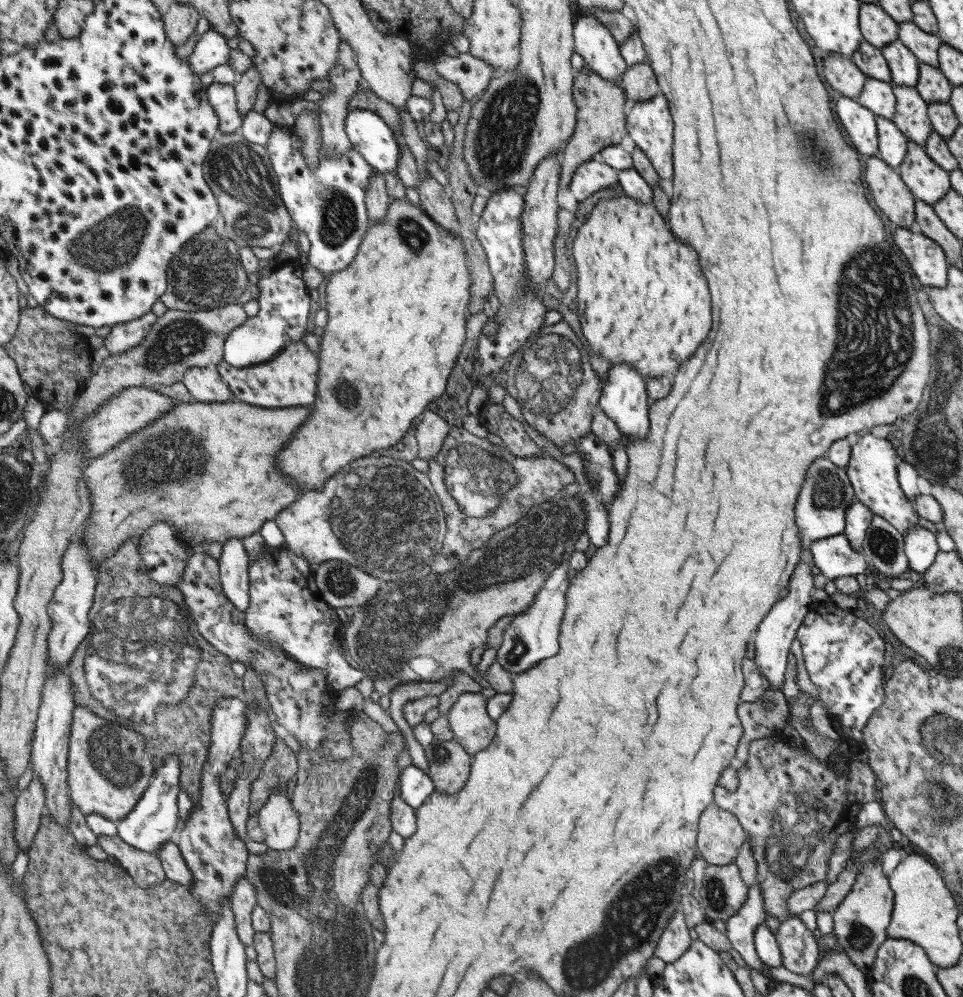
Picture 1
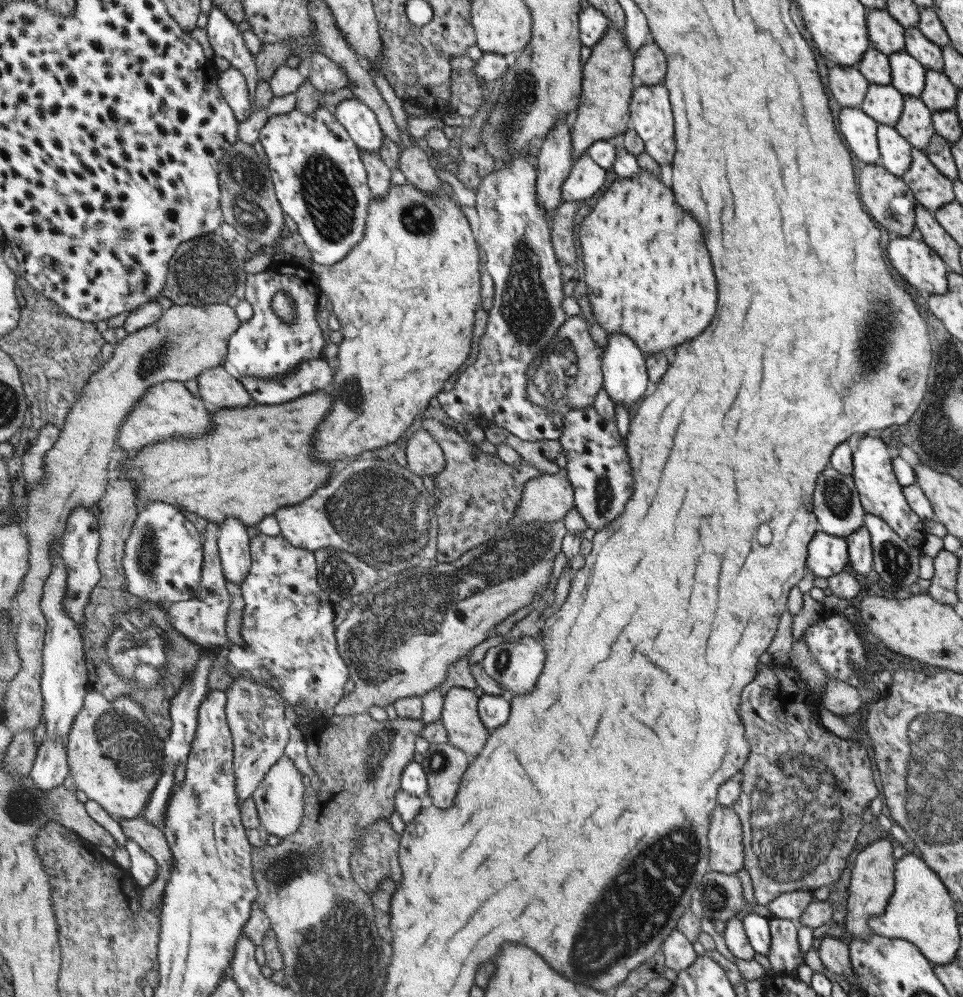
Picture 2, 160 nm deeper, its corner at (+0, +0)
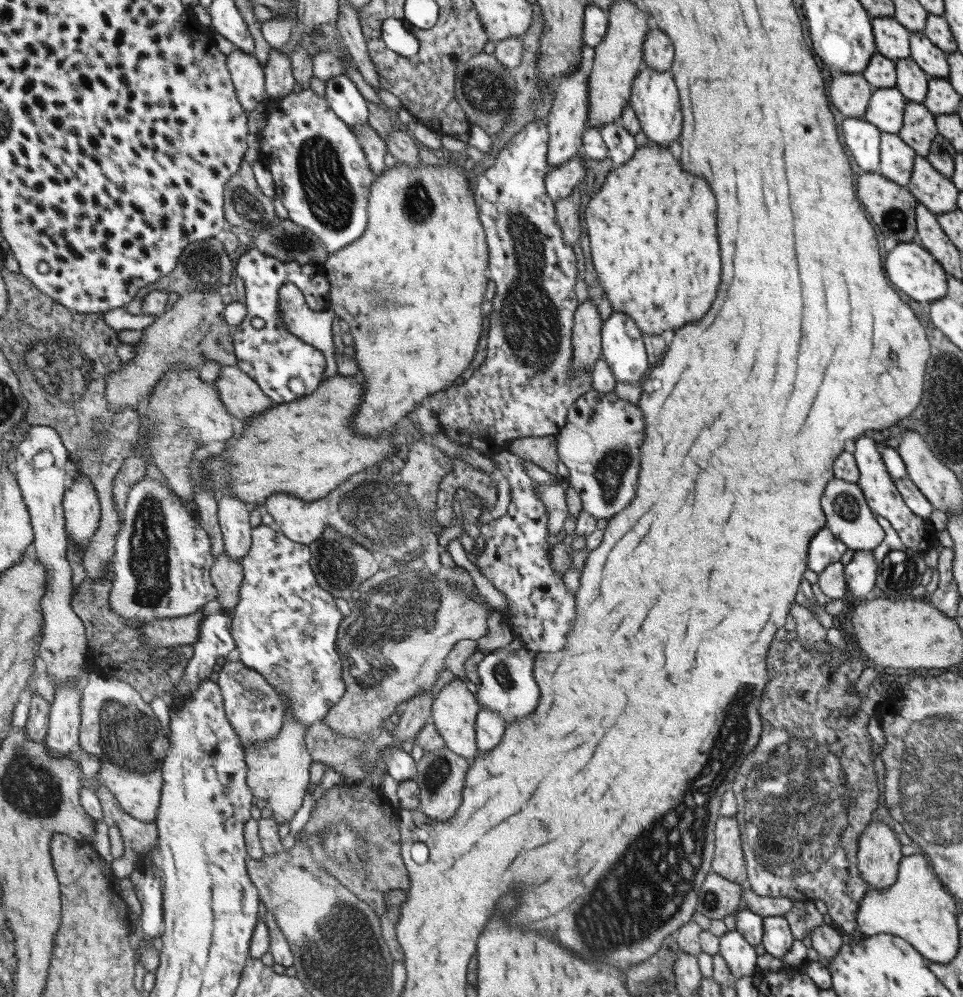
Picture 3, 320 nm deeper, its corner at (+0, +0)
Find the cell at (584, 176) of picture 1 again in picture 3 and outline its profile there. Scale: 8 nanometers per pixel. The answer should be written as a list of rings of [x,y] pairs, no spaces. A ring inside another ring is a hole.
[[[579,156],[554,167],[548,170],[544,180],[545,192],[552,201],[568,197],[572,188],[581,186],[585,178],[585,167]]]

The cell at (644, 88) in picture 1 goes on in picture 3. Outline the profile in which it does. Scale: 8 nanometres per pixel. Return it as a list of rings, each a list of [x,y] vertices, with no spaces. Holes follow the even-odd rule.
[[[651,30],[642,44],[643,66],[654,71],[669,71],[674,55],[674,48],[669,38],[661,30]]]

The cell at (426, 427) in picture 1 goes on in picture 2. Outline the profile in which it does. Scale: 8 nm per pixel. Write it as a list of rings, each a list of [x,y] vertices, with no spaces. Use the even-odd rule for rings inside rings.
[[[419,429],[407,440],[405,448],[408,469],[417,476],[430,476],[444,469],[444,455],[435,439]]]

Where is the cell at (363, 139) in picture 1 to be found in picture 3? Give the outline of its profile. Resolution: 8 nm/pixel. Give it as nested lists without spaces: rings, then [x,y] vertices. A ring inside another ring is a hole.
[[[342,72],[328,80],[326,97],[332,109],[349,128],[367,123],[366,100]]]

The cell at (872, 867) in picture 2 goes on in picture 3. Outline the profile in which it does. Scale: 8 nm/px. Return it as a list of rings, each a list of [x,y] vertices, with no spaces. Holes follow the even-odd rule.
[[[873,818],[865,825],[858,838],[855,860],[859,877],[867,884],[867,890],[885,890],[893,885],[902,858],[901,846],[897,834],[881,821]]]

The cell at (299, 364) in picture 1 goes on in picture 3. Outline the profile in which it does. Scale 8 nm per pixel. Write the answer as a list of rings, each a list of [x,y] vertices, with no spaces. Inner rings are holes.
[[[293,283],[281,287],[279,308],[284,325],[326,356],[328,365],[323,380],[338,376],[337,348],[333,340],[336,312],[332,308],[321,312],[309,308],[303,291]]]

